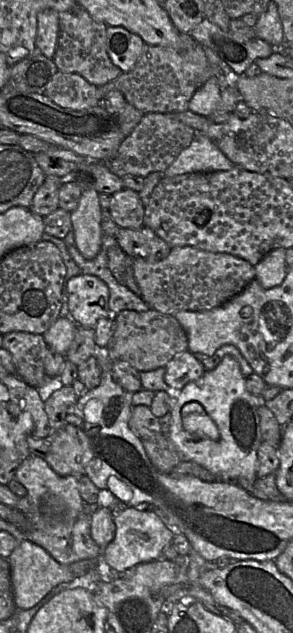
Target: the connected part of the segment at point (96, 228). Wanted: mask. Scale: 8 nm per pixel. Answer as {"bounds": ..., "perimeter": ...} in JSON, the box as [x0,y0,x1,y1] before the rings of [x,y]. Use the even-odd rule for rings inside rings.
{"bounds":[71,189,101,259],"perimeter":[[[88,189],[82,192],[78,206],[71,213],[75,246],[86,259],[95,258],[101,250],[101,211],[99,193]]]}

